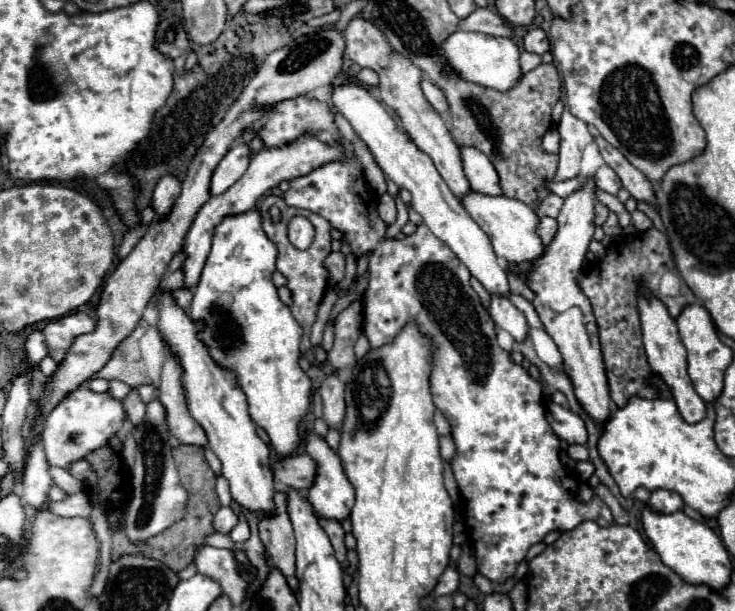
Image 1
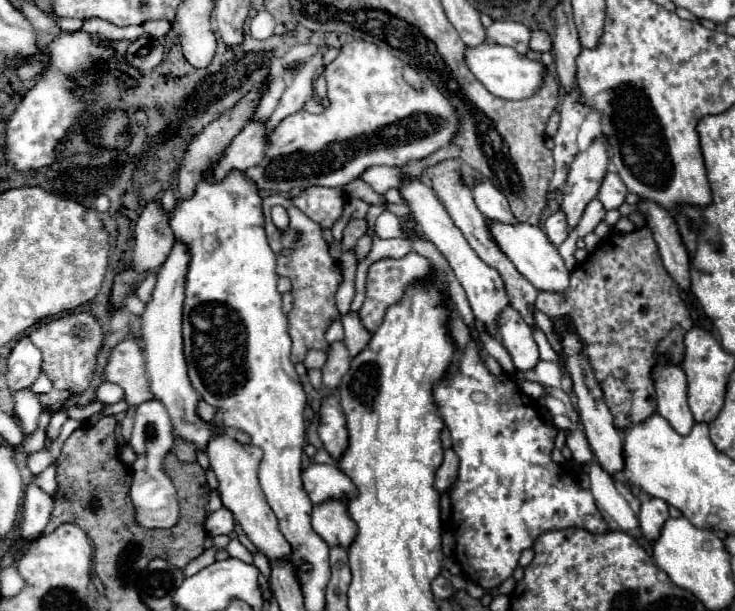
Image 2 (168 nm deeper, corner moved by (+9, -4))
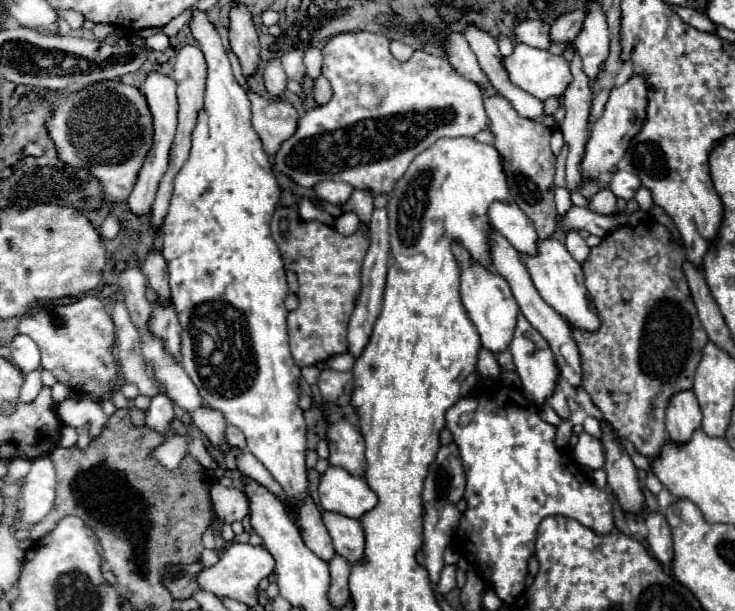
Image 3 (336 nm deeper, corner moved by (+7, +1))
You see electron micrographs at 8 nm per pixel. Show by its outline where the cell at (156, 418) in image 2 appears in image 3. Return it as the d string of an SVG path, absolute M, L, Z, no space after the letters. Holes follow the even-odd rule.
M159 393L151 399L149 409L145 411L145 427L151 427L157 433L167 433L171 429L171 421L175 419L173 415L173 403L167 395Z

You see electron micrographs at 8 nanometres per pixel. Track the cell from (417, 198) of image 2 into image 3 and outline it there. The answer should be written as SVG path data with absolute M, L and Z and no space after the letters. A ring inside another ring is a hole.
M457 241L453 243L453 255L457 257L457 263L461 267L461 299L469 313L469 319L479 331L481 345L489 349L491 353L505 351L513 339L515 321L519 313L519 305L515 303L515 297L511 295L509 283L499 273L493 273L493 269L479 265L471 257L471 253L465 247L461 247Z

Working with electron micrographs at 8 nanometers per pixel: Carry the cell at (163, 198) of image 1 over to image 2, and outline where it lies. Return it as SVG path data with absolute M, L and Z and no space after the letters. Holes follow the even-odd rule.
M149 204L135 224L135 248L131 268L139 276L155 274L173 248L173 232L169 232L169 214L161 204Z

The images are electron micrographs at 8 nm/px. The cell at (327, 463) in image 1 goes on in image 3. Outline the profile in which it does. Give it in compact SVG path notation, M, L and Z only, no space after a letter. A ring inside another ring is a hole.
M323 511L323 523L333 539L335 551L343 555L351 565L357 563L363 557L363 547L365 547L361 523L357 519L339 515L335 511Z

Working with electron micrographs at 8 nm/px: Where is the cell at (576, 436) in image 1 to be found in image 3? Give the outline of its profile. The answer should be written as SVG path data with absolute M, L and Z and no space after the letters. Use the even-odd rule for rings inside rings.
M585 431L579 433L579 441L573 449L573 457L579 465L589 467L589 469L601 469L605 463L601 441L597 437L585 433Z

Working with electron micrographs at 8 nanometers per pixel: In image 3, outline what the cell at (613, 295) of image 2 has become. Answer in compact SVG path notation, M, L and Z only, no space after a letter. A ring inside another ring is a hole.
M649 221L641 223L639 227L617 227L615 231L611 231L611 235L603 237L601 245L591 249L591 255L583 263L585 287L595 303L601 321L601 327L597 331L571 327L581 355L583 389L589 393L593 403L601 409L619 437L629 439L645 457L655 457L663 447L665 423L661 421L661 413L665 411L667 401L673 393L693 387L695 367L701 359L701 349L707 343L707 333L703 331L703 325L695 315L695 303L681 271L685 259L687 257L683 245L673 241L667 227Z

